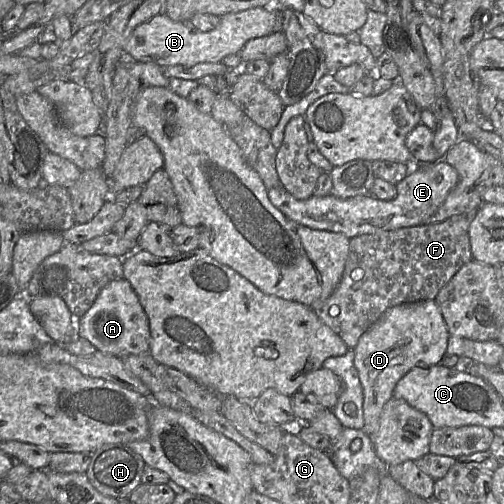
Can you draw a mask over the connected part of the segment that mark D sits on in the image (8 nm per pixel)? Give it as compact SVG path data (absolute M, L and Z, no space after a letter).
M435 300L402 303L388 309L359 338L354 365L363 389L362 431L372 442L379 428L384 405L393 397L397 382L412 368L438 365L443 359L450 333Z

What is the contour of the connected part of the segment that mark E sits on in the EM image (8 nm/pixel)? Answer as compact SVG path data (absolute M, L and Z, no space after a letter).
M444 160L434 163L414 162L407 177L396 184L397 196L393 200L381 200L371 195L342 199L333 194L322 197L314 194L308 199L299 200L283 187L268 189L268 198L286 217L298 224L314 230L342 233L352 239L363 234L427 224L427 220L443 204L458 180L457 170Z

